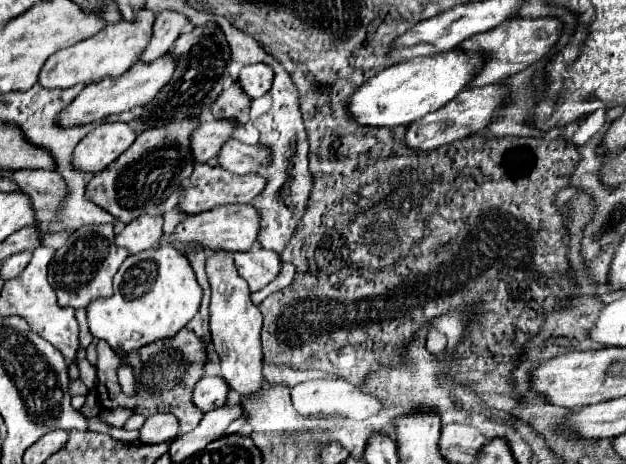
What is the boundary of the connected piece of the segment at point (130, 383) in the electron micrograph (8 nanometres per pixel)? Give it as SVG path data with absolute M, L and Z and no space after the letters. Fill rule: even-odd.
M123 366L123 368L119 370L119 382L121 382L121 388L123 388L127 394L133 394L133 392L135 392L135 380L133 380L131 368Z

